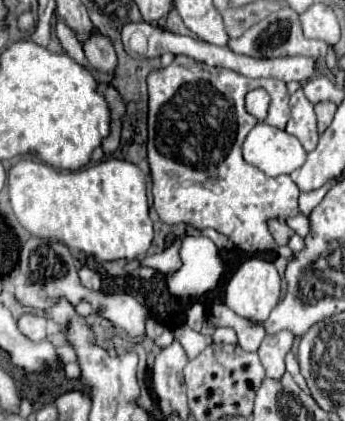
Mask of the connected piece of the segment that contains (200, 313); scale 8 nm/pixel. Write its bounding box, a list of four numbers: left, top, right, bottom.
[187,301,207,331]

